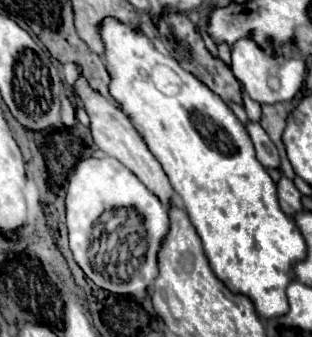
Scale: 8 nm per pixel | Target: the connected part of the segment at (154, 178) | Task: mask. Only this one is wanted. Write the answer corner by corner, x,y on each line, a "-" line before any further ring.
76,64
76,68
78,68
78,80
74,82
74,90
76,90
76,96
80,98
80,102
84,104
86,114
90,116
90,134
92,134
94,144
96,144
106,156
112,156
112,158
120,160
126,168
130,168
130,170
140,178
140,182
142,182
150,192
154,192
166,208
170,208
170,204
174,202
174,190
172,190
172,186
170,186
170,182
168,182
168,176
164,174
160,162
152,156
152,152
150,152
148,146
144,144
142,136
134,130
130,118
128,118
120,108
116,108
106,96
102,96
100,92
96,92
96,90
88,84
88,80
84,78
82,68
80,68
78,64

